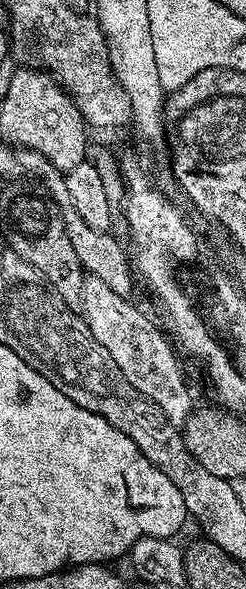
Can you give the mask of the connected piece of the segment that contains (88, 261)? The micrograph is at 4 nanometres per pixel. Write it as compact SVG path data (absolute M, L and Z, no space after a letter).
M23 149L23 161L32 167L32 176L39 179L43 186L44 194L52 201L62 219L63 229L69 238L69 243L73 246L73 251L77 254L77 259L82 263L87 273L97 275L99 279L104 280L114 292L122 297L129 297L133 294L133 265L129 263L127 253L124 247L112 236L110 232L99 232L89 227L89 223L82 221L81 215L74 210L73 202L70 200L70 194L65 184L66 174L60 172L57 167L49 163L43 155L37 152L31 152Z

